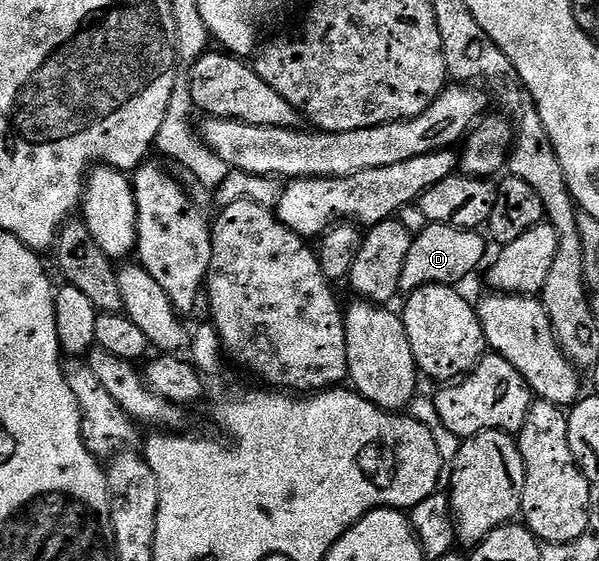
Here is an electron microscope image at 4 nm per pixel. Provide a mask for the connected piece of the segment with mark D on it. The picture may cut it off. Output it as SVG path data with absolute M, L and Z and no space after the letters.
M428 224L412 237L410 254L402 262L400 292L407 294L427 284L463 285L463 280L484 260L486 240L479 231L456 228L453 224Z

